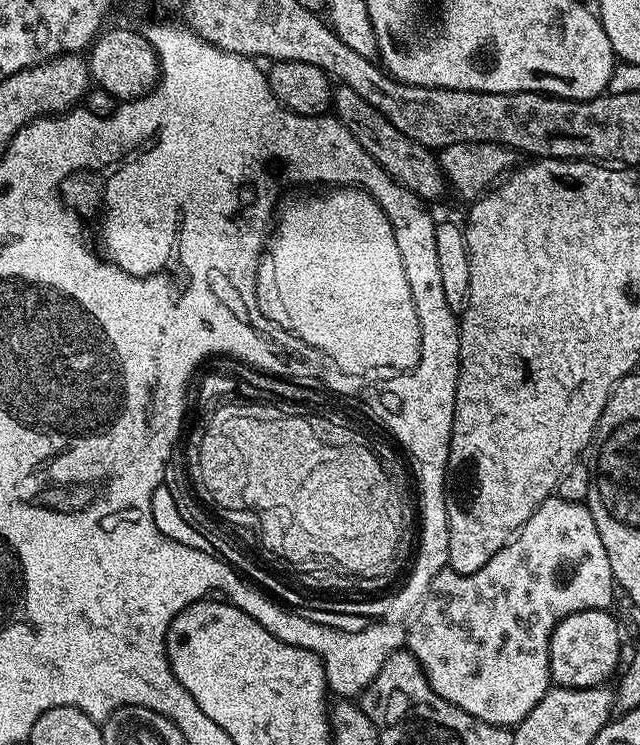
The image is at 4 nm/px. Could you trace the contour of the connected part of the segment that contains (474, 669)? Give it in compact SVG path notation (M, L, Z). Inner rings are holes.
M553 494L548 499L543 500L534 510L534 514L527 520L519 532L513 535L512 539L504 545L482 570L474 570L474 574L458 574L453 568L444 566L437 576L432 577L432 587L426 599L419 605L414 619L406 632L406 648L414 654L414 658L420 664L420 669L426 674L434 694L446 698L454 706L466 710L474 718L478 718L487 724L497 724L500 728L511 729L513 726L522 722L538 702L547 694L552 684L552 675L550 674L550 638L558 626L570 614L578 614L586 610L608 610L613 606L612 592L614 593L614 581L612 571L610 570L610 558L606 558L606 546L602 546L602 538L598 538L598 530L594 526L594 518L590 514L587 503L575 504L566 502L559 496Z

